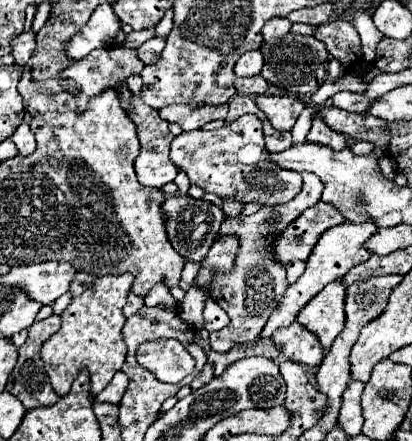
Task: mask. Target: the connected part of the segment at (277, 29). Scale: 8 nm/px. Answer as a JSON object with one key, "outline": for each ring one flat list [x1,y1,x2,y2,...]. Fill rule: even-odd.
{"outline":[[275,16,275,18,271,18,271,20,263,26,261,34,263,34,263,40,267,42,267,40,275,40,275,38,285,36,285,34,289,32,289,28,291,28,291,22,289,22,287,18]]}

